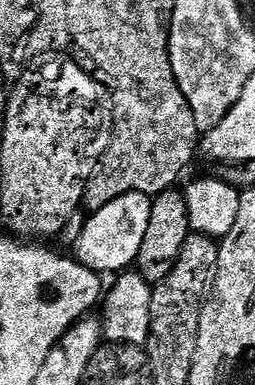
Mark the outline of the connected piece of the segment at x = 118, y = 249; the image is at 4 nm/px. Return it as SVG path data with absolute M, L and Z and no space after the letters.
M128 191L126 195L120 195L114 199L102 202L85 221L85 228L75 244L75 258L78 263L82 263L87 269L98 273L113 271L121 273L126 269L132 268L139 257L139 249L143 249L143 237L147 234L147 221L151 221L152 198L138 191Z

